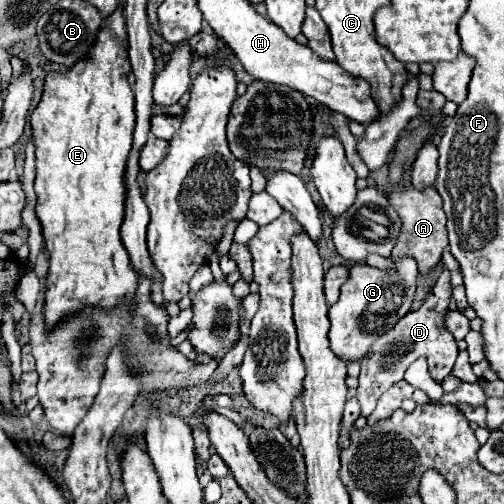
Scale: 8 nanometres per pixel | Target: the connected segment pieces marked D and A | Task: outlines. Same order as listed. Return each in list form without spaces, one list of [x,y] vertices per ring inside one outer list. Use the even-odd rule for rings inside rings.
[[[444,268],[442,276],[438,278],[436,286],[430,290],[430,296],[424,300],[424,304],[416,310],[416,312],[408,312],[404,318],[398,320],[398,324],[388,330],[386,334],[382,334],[370,348],[370,352],[360,360],[360,386],[358,386],[358,402],[360,402],[360,416],[368,418],[372,414],[372,410],[376,408],[378,398],[398,380],[404,378],[404,372],[408,370],[408,366],[418,360],[420,356],[424,356],[428,360],[430,366],[430,376],[442,384],[442,380],[452,372],[452,366],[456,362],[458,356],[458,346],[452,340],[452,336],[448,336],[448,330],[444,328],[444,312],[448,312],[448,302],[450,302],[450,270]]]
[[[412,184],[394,186],[392,192],[386,194],[390,206],[398,212],[402,220],[400,236],[396,238],[392,258],[400,258],[402,254],[414,256],[420,268],[420,274],[428,274],[442,258],[442,250],[448,246],[448,232],[446,232],[446,214],[442,210],[442,198],[434,186],[426,186],[424,190],[414,188]]]

